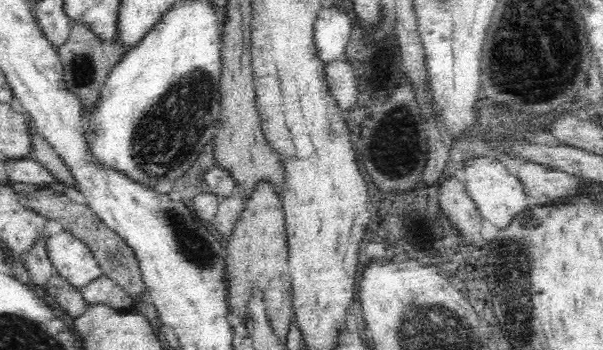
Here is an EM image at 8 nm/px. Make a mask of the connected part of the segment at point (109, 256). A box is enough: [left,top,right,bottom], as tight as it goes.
[24,188,148,300]

